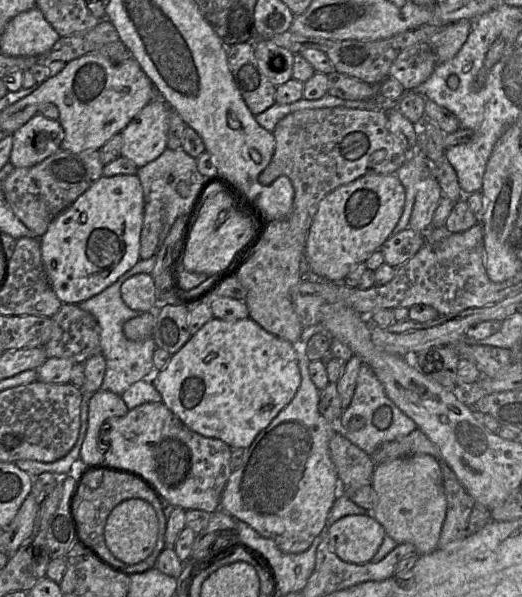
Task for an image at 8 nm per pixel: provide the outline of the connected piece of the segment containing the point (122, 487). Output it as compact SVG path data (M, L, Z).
M103 472L102 483L93 489L84 482L77 481L77 488L71 501L71 513L75 522L77 539L84 544L99 546L105 549L104 528L111 511L127 499L142 499L148 502L155 510L158 519L158 539L151 555L140 563L127 565L125 570L128 575L142 573L155 567L160 553L165 549L165 531L168 516L175 508L169 503L161 503L154 494L138 479L121 473Z

